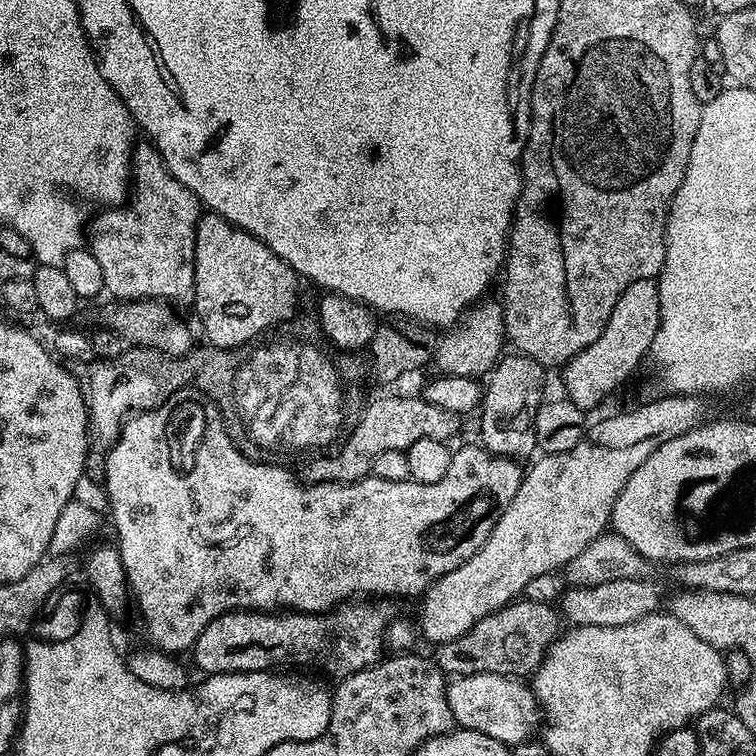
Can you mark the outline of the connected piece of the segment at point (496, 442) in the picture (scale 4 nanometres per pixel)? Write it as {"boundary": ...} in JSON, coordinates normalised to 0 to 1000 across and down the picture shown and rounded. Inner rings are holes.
{"boundary":[[[663,470],[656,478],[656,485],[644,499],[640,533],[632,545],[632,552],[635,550],[632,582],[643,597],[652,598],[655,603],[676,603],[679,608],[688,611],[692,610],[692,603],[710,597],[706,553],[722,528],[720,520],[722,488],[718,481],[706,479],[706,474],[700,471],[672,470]]]}

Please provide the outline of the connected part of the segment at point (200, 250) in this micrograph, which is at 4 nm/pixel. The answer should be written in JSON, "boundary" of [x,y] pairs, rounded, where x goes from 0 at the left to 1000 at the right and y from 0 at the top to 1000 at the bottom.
{"boundary":[[[271,279],[262,294],[259,324],[257,325],[257,403],[270,433],[270,450],[276,456],[299,462],[321,462],[332,456],[337,444],[348,442],[353,434],[381,423],[392,413],[392,358],[357,325],[336,315],[325,304],[310,300],[299,288],[286,280]]]}

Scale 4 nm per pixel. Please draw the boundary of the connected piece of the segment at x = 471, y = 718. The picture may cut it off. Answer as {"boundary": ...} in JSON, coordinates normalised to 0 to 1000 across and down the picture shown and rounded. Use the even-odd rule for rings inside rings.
{"boundary":[[[622,892],[593,899],[590,923],[595,929],[595,944],[611,963],[632,966],[632,971],[648,971],[659,981],[684,987],[717,958],[714,930],[697,903],[664,892]]]}

